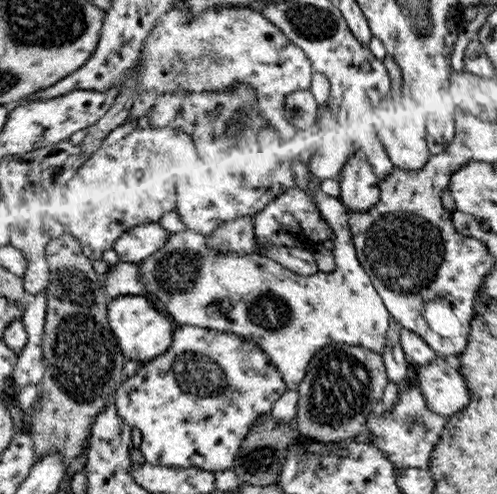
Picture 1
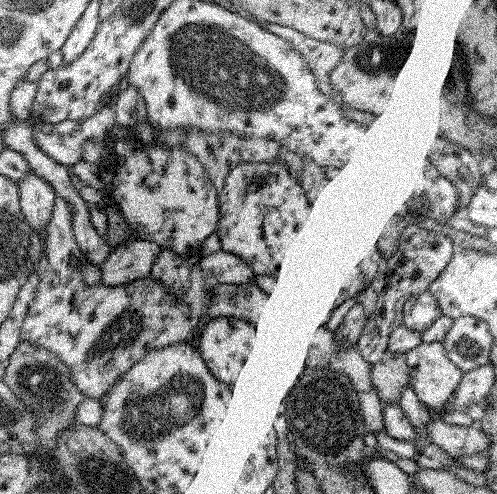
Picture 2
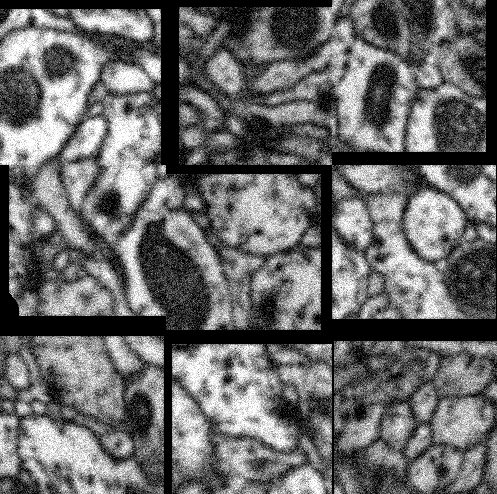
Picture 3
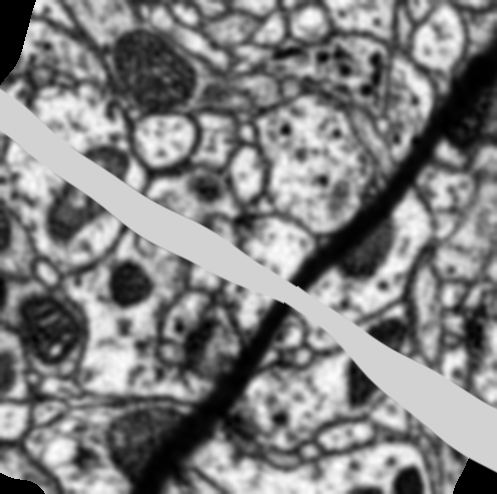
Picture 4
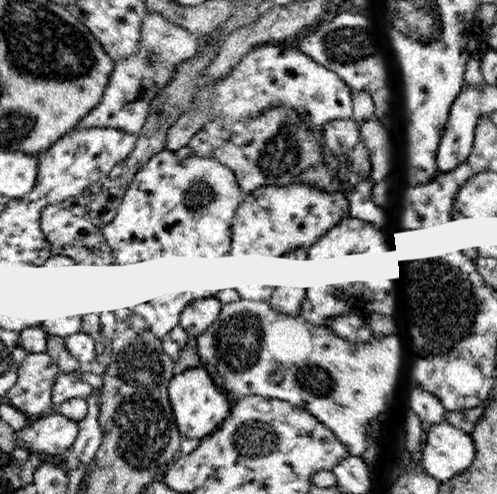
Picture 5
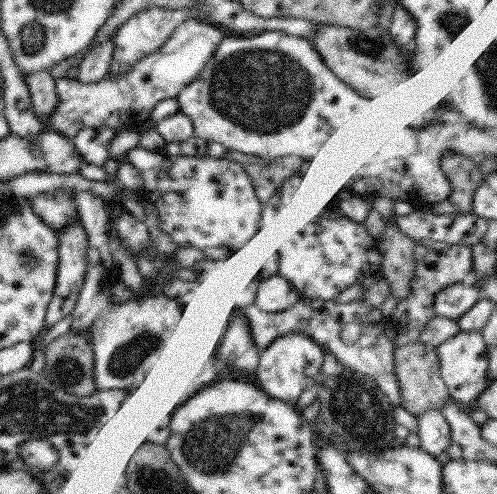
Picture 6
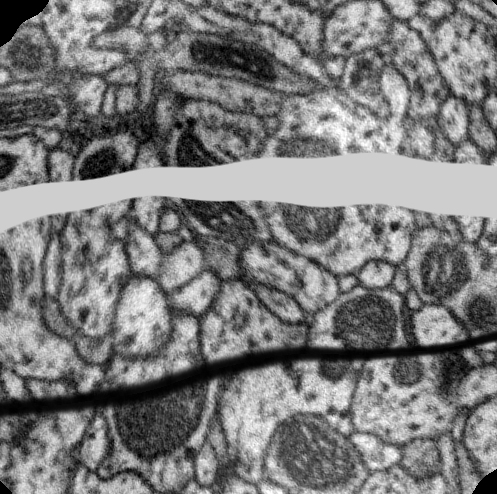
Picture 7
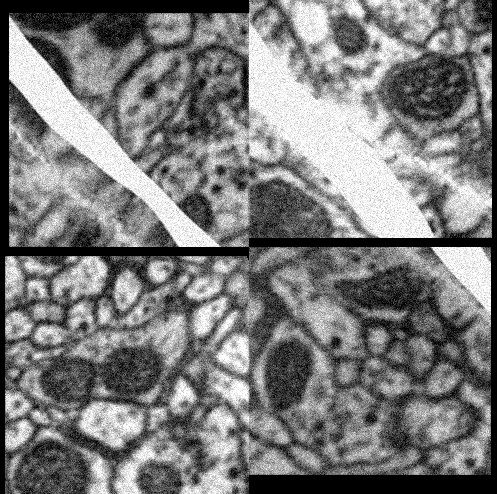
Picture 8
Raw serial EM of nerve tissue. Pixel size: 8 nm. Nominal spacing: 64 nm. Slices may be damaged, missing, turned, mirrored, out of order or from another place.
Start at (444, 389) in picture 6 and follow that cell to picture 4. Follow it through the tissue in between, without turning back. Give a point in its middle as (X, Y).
(233, 27)

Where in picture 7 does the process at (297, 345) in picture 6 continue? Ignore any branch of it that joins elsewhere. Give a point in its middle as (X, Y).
(437, 331)

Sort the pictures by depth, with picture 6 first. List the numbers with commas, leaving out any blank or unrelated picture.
6, 3, 2, 4, 1, 5, 8, 7

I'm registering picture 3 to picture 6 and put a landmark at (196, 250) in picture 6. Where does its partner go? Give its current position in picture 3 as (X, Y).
(299, 185)

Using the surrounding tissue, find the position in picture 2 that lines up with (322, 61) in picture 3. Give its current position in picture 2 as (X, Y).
(42, 266)

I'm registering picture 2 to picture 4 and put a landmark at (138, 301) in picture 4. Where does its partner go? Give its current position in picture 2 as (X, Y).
(117, 314)

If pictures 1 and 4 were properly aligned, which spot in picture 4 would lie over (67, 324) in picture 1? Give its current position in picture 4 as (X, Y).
(185, 71)

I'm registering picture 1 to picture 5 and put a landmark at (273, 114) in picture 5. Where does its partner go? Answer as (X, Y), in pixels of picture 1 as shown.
(238, 78)

